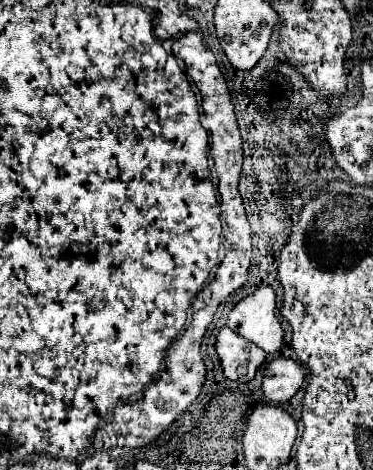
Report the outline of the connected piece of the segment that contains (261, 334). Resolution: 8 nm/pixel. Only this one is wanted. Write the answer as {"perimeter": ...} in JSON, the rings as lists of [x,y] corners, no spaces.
{"perimeter":[[[271,287],[241,299],[227,315],[225,325],[267,353],[275,353],[283,345],[285,333],[275,317],[275,291]]]}

